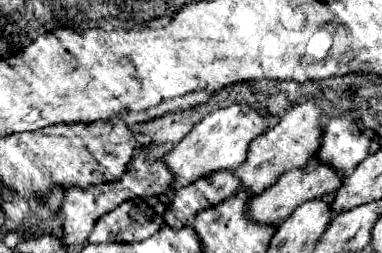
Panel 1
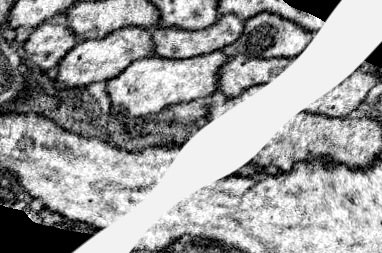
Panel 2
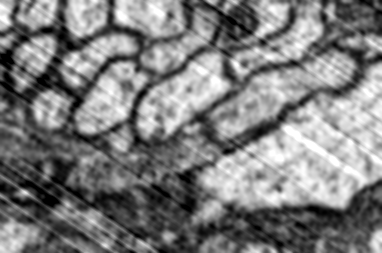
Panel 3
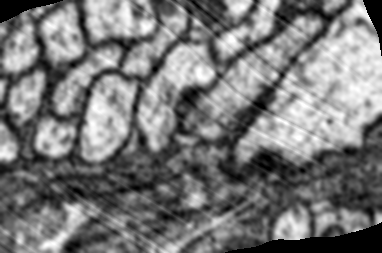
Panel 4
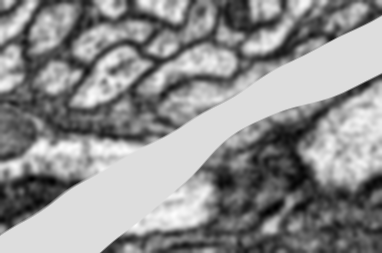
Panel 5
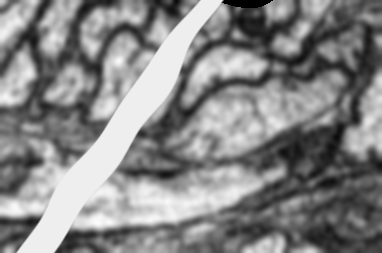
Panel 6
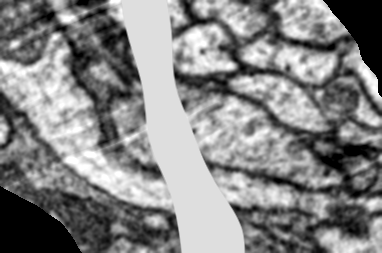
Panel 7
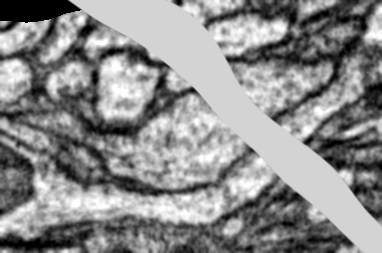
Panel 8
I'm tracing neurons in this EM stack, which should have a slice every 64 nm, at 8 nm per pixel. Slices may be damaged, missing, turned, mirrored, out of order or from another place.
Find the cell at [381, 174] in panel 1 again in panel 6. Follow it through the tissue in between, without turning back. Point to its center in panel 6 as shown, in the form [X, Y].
[58, 18]

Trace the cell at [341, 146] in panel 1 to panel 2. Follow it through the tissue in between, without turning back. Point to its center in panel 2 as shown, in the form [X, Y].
[47, 46]

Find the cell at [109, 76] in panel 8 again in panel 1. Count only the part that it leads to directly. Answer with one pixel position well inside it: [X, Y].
[284, 146]

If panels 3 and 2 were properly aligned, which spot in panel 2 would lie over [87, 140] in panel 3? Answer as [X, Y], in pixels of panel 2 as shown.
[72, 81]

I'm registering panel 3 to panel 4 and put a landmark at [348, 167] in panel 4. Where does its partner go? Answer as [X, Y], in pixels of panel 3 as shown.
[325, 216]

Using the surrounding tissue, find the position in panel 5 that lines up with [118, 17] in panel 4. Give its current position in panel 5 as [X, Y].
[156, 4]

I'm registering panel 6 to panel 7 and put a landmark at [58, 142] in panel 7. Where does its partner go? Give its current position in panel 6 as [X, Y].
[144, 214]

